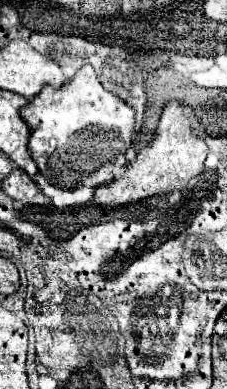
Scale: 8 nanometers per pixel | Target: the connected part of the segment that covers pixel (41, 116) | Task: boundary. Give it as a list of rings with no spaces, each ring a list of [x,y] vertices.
[[[92,66],[80,68],[62,90],[46,86],[46,90],[42,90],[38,98],[32,98],[20,114],[32,130],[30,154],[40,174],[54,186],[76,188],[84,184],[96,188],[102,182],[110,182],[114,170],[126,164],[124,154],[134,134],[134,110],[102,88]]]

